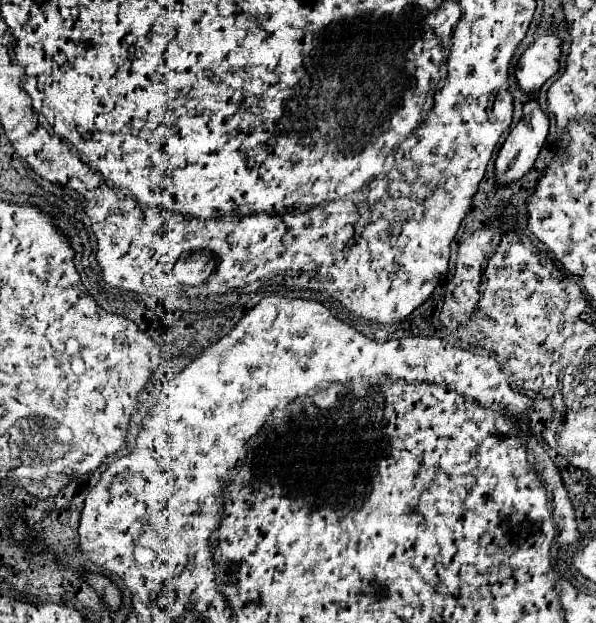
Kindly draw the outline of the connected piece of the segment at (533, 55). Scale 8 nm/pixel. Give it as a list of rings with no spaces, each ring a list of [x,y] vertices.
[[[539,36],[529,48],[521,54],[515,76],[519,86],[531,94],[537,92],[547,78],[559,70],[561,56],[561,38],[559,36]]]

